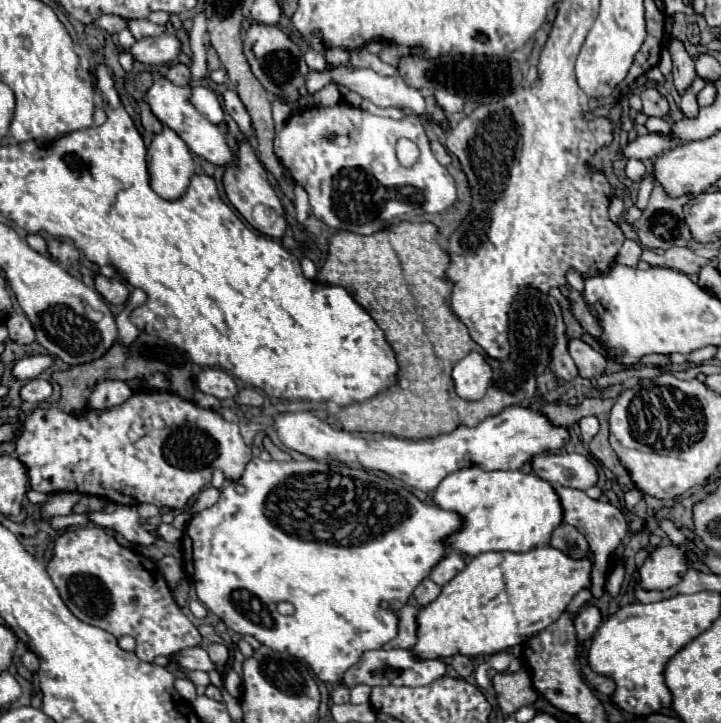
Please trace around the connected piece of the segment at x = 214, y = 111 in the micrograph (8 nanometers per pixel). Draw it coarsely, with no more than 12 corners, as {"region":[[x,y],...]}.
{"region":[[193,87],[191,103],[211,123],[223,121],[219,97],[209,87]]}

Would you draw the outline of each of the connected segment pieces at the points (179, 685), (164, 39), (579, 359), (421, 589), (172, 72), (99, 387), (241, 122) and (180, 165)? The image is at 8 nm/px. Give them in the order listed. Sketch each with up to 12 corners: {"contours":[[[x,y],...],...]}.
{"contours":[[[175,679],[175,691],[187,701],[197,697],[189,679]],[[175,35],[145,37],[129,53],[147,65],[175,61],[181,41]],[[581,339],[569,341],[569,355],[581,377],[599,377],[605,357]],[[423,579],[413,591],[421,607],[429,605],[441,593],[431,579]],[[183,63],[165,77],[175,85],[191,83],[191,69]],[[123,381],[93,387],[89,409],[119,407],[133,391]],[[225,91],[225,111],[247,139],[255,135],[245,105],[235,91]],[[173,129],[149,145],[153,191],[177,199],[193,177],[193,155]]]}

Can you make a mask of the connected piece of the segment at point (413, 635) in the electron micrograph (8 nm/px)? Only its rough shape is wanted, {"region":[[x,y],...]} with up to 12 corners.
{"region":[[405,605],[399,635],[383,649],[407,649],[417,643],[419,607]]}

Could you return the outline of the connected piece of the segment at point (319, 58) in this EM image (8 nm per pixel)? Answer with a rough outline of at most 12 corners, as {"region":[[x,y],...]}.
{"region":[[313,49],[305,53],[305,63],[313,71],[325,71],[323,53]]}

